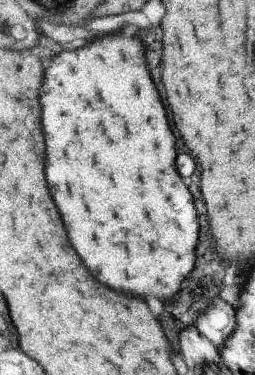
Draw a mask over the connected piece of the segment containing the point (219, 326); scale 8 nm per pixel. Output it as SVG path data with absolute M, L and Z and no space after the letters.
M219 298L205 314L199 316L197 324L199 330L221 349L227 346L231 334L235 334L237 322L236 307Z

